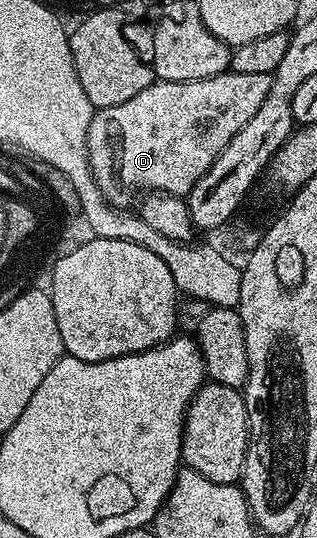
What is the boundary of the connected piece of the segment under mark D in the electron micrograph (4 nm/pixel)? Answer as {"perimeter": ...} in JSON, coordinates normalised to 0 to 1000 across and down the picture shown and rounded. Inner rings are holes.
{"perimeter":[[[716,134],[644,149],[514,152],[492,149],[454,171],[429,171],[416,186],[391,193],[353,193],[353,201],[300,203],[290,230],[278,230],[271,260],[274,301],[290,327],[334,374],[375,387],[407,385],[423,366],[464,357],[508,357],[524,364],[584,364],[599,351],[669,312],[681,290],[719,275],[732,253],[808,216],[808,201],[845,178],[855,139],[744,138]]]}

